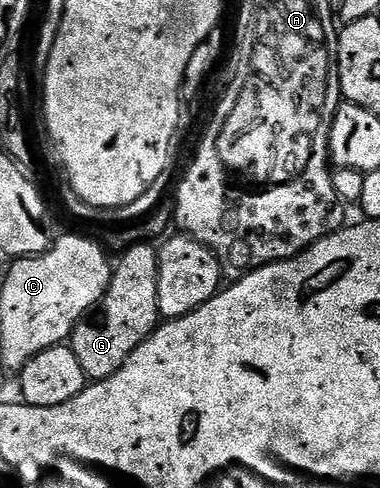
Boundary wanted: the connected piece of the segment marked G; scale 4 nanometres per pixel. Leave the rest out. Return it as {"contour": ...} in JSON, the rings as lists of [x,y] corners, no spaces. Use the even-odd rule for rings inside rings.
{"contour":[[[144,241],[122,252],[120,263],[114,264],[111,284],[108,285],[99,306],[90,312],[71,331],[71,352],[81,361],[88,380],[98,381],[117,373],[121,365],[141,345],[161,322],[157,305],[157,265],[159,252]]]}

